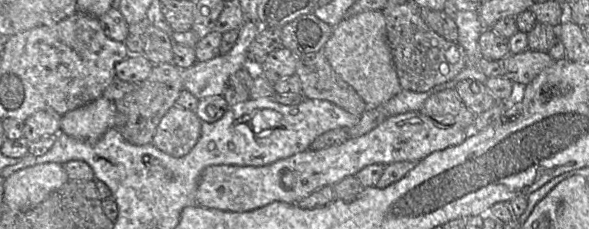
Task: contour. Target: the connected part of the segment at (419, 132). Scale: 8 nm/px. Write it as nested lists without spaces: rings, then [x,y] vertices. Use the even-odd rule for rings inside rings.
[[[419,111],[392,115],[365,135],[320,150],[308,149],[269,165],[208,166],[198,183],[196,204],[230,212],[246,212],[276,201],[297,204],[317,189],[333,186],[369,165],[419,162],[435,151],[463,143],[468,135],[457,125],[442,125]]]

